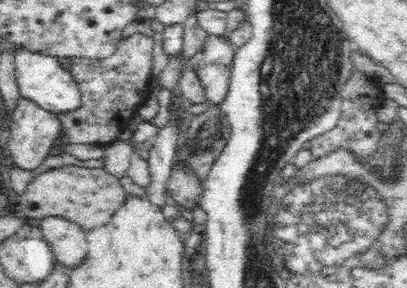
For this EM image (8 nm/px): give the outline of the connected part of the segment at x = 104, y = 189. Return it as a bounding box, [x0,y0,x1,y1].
[19,165,123,231]

